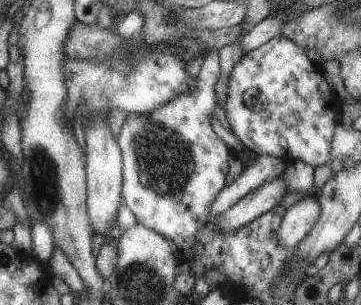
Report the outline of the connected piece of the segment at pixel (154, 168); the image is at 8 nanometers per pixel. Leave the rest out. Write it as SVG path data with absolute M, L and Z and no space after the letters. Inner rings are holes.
M210 49L202 60L192 91L174 96L159 105L156 112L129 113L116 138L122 158L122 204L134 214L137 223L171 240L180 250L191 247L197 230L209 222L210 204L225 184L229 148L209 125L216 100L213 85L218 74L217 50Z

